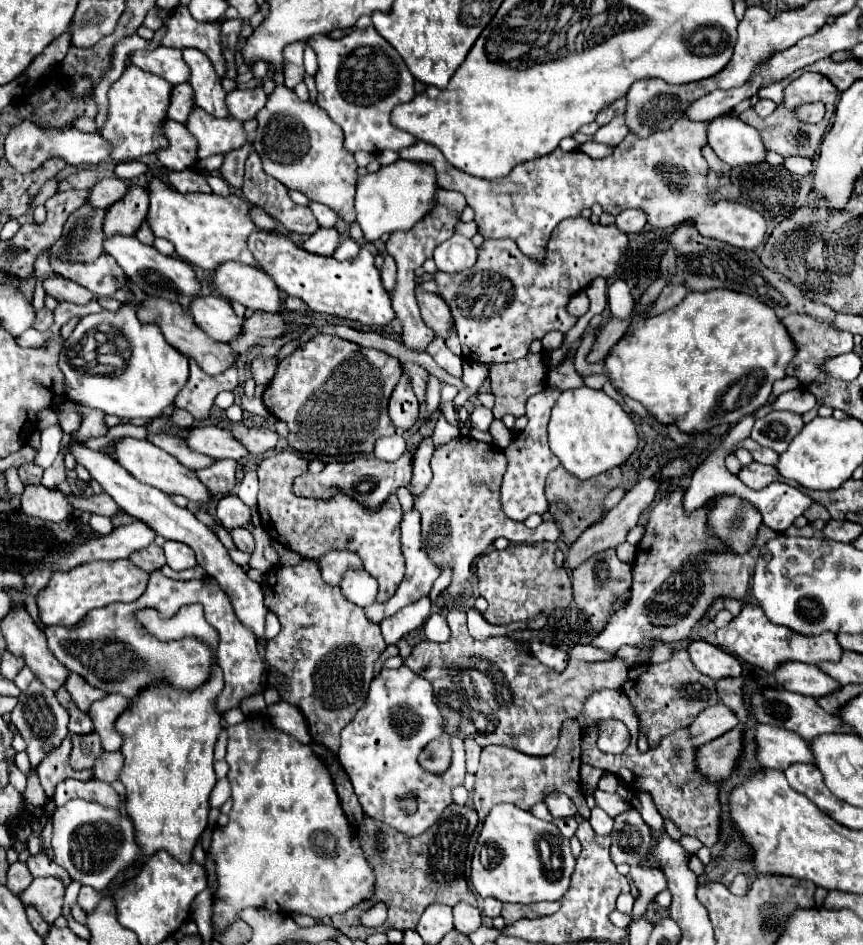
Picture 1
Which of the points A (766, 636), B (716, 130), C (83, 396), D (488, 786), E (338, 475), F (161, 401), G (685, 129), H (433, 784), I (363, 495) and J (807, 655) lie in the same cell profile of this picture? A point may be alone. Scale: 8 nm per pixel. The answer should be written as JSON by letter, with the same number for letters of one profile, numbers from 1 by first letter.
{"A":1,"B":2,"C":3,"D":4,"E":5,"F":3,"G":6,"H":7,"I":5,"J":1}

